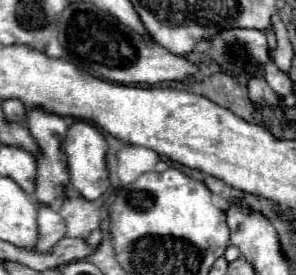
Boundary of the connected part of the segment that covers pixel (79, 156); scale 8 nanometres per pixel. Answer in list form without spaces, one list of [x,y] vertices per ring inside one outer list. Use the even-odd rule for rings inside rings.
[[[76,121],[66,135],[66,145],[64,145],[64,153],[68,159],[68,173],[70,173],[70,183],[72,187],[88,201],[96,201],[100,199],[108,187],[108,167],[106,167],[106,155],[108,155],[108,143],[104,139],[104,135],[86,121]]]

